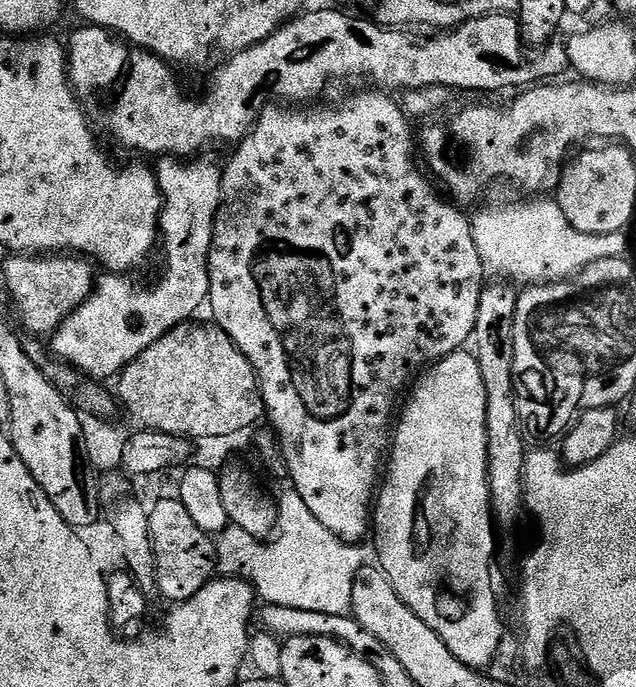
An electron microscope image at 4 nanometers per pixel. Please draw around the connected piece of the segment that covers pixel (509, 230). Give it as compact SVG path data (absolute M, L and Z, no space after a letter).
M524 199L528 200L492 204L471 217L478 258L482 258L482 266L489 277L503 278L520 286L550 284L572 278L595 260L620 252L619 235L591 236L574 230L555 199Z

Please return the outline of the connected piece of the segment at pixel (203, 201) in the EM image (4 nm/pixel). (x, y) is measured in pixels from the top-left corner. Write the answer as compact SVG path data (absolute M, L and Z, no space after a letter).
M164 158L159 161L160 165L155 165L154 171L156 181L160 184L160 195L162 197L162 207L160 210L160 240L162 241L162 252L164 248L164 269L160 272L160 277L156 280L153 288L136 288L136 284L124 274L104 274L96 281L96 286L92 293L86 298L86 302L82 302L82 306L78 310L74 310L74 314L70 314L70 318L66 318L66 322L62 322L62 326L58 331L53 332L50 337L50 351L58 360L76 369L77 372L85 377L91 378L97 382L108 382L113 378L119 377L124 371L124 367L130 362L134 362L134 358L138 358L138 354L142 354L142 350L146 350L150 346L154 346L154 342L158 342L158 338L165 336L170 330L174 330L179 324L189 323L193 319L192 316L200 307L208 304L208 291L210 290L210 270L208 269L208 259L210 258L210 250L214 242L214 226L216 225L216 215L220 209L220 191L222 190L222 168L218 163L212 160L200 160L204 158Z

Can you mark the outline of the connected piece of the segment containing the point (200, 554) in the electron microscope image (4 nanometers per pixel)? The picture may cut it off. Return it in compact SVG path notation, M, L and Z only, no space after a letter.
M178 498L172 500L160 500L148 512L150 522L150 542L154 546L154 558L158 566L158 593L169 600L169 605L184 604L198 590L202 590L217 575L216 566L216 541L209 533L198 530L198 525L192 521L186 506Z

